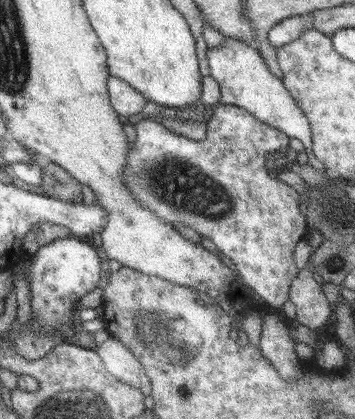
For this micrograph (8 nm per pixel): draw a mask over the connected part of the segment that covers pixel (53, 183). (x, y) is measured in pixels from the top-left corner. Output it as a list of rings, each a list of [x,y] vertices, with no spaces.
[[[48,162],[42,167],[44,182],[42,190],[46,196],[69,203],[82,204],[82,186],[70,173],[64,172],[60,165]]]

